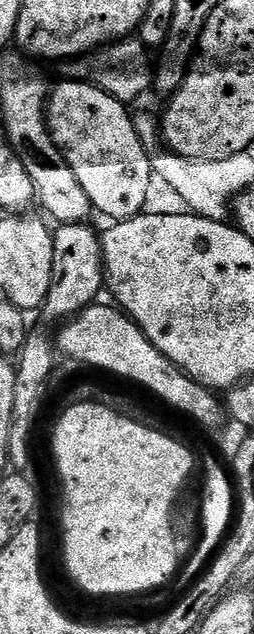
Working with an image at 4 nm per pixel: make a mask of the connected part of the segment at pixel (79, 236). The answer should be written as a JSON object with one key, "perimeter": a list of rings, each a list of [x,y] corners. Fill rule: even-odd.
{"perimeter":[[[88,223],[62,224],[53,232],[53,281],[51,290],[41,307],[47,322],[62,323],[89,307],[106,287],[105,262],[101,258],[98,233],[89,229]]]}

